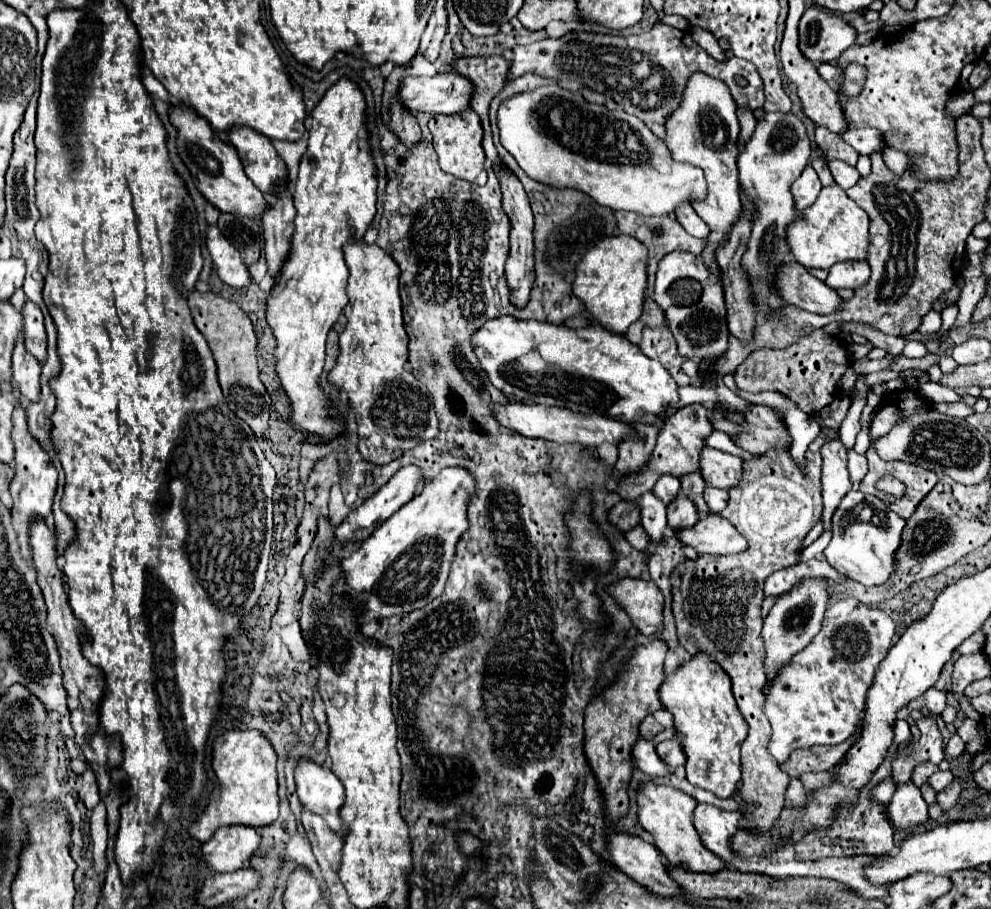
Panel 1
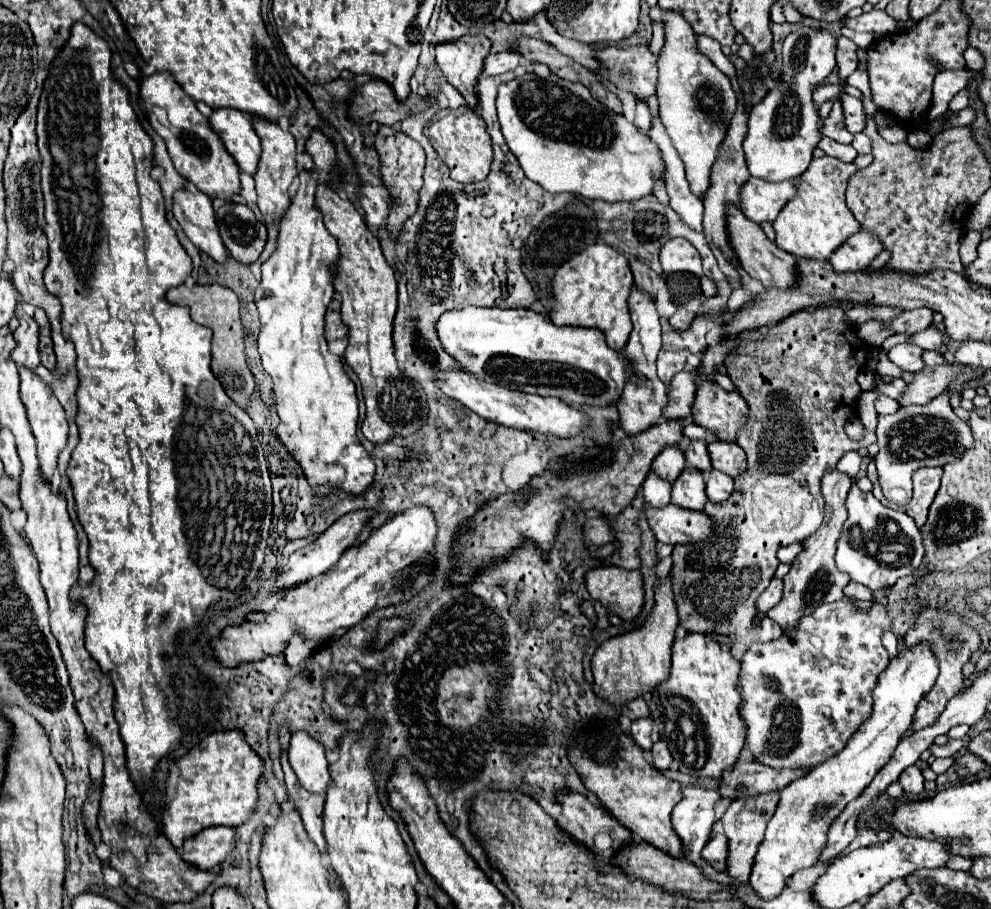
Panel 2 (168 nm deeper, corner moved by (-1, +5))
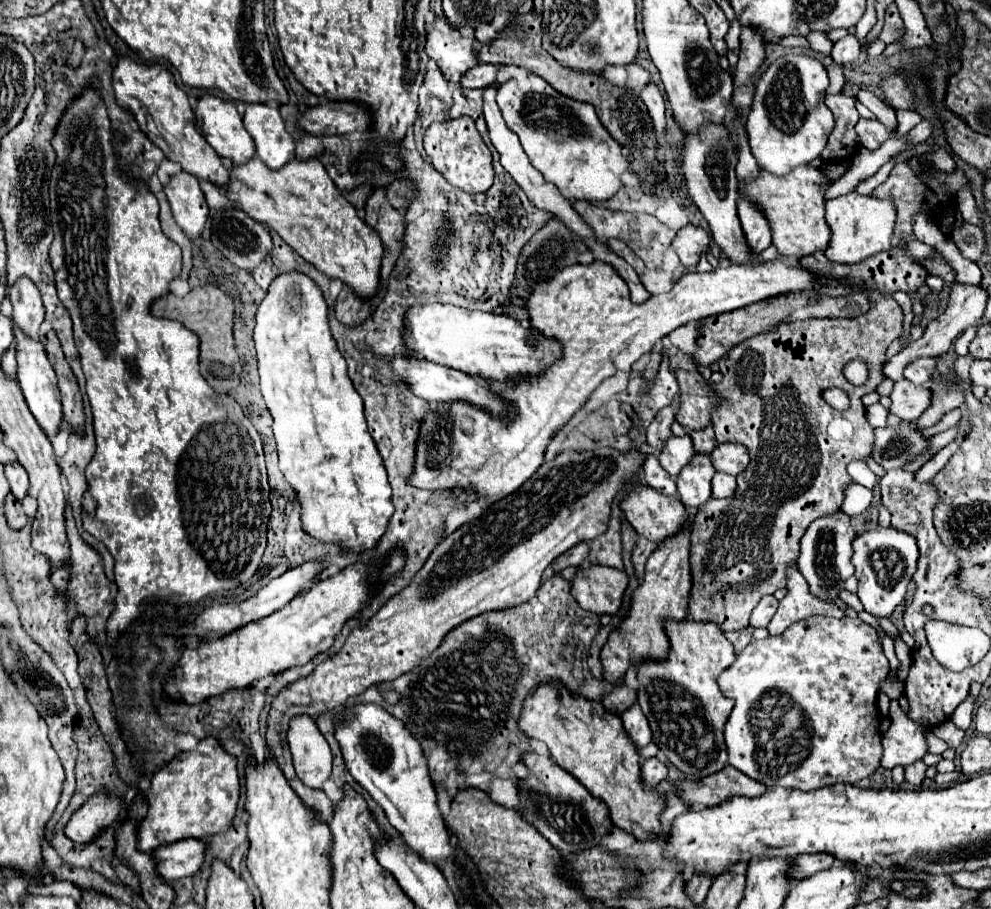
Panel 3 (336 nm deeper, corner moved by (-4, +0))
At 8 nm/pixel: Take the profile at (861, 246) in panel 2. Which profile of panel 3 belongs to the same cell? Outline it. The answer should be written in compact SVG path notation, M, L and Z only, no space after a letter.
M853 191L843 197L835 197L827 201L827 221L829 227L833 229L833 237L829 241L829 249L825 251L825 255L833 263L853 265L889 249L893 225L895 225L895 209L891 201L881 201Z

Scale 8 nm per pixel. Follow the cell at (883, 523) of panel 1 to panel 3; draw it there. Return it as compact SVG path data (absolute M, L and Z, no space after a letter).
M869 521L869 527L861 531L853 539L853 557L851 563L855 567L855 577L859 581L857 595L865 607L865 611L873 613L875 617L889 617L893 609L903 601L907 583L913 579L917 571L917 539L901 529L883 527L879 523Z

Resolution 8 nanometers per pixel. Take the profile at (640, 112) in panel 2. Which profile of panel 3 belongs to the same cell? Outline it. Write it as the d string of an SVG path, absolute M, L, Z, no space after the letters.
M629 63L627 65L627 88L633 92L639 92L643 87L647 87L651 83L649 74L645 69L641 69L637 63Z

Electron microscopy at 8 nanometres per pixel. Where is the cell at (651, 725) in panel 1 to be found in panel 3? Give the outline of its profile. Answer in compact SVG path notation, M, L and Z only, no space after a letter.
M625 683L617 685L617 687L603 699L605 709L611 711L613 715L621 715L621 713L627 711L633 703L635 703L635 689L627 687Z

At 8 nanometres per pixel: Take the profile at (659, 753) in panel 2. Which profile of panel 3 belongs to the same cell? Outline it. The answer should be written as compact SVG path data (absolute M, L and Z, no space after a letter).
M657 757L643 761L641 769L643 769L643 781L647 787L657 787L667 777L667 765Z

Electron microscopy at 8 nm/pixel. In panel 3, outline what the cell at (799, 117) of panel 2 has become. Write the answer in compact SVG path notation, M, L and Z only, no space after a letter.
M789 53L769 65L757 81L753 107L747 115L747 139L761 169L773 175L787 175L821 155L833 129L833 113L823 103L827 87L827 67L811 55Z

